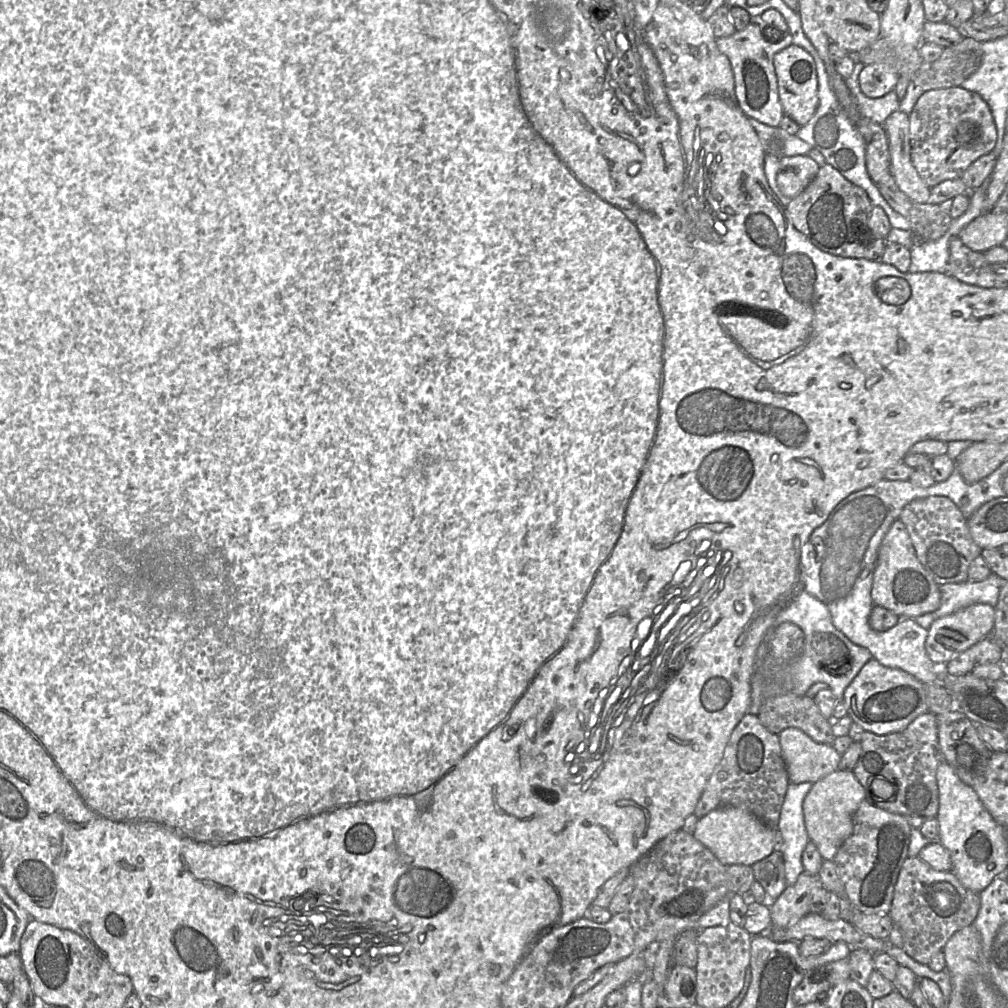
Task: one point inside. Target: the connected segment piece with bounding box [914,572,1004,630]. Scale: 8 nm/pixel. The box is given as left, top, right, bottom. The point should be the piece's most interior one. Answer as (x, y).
(954, 596)

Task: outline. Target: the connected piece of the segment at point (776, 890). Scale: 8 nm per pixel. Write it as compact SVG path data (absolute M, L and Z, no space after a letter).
M774 851L751 867L754 878L765 890L768 901L774 901L786 889L784 860L781 852Z

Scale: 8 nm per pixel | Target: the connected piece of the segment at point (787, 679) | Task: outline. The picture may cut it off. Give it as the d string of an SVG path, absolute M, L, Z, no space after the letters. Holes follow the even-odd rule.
M802 590L786 608L775 617L772 628L777 628L784 622L796 624L804 633L804 648L802 652L783 669L783 688L797 695L805 695L808 688L817 682L829 686L836 699L844 699L844 691L857 676L862 667L873 658L870 651L854 644L833 624L831 614L824 603ZM843 643L849 651L849 660L836 659L837 645Z

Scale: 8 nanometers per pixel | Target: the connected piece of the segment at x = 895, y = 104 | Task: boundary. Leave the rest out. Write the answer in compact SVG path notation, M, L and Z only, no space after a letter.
M856 62L853 73L845 83L857 105L860 114L870 121L882 125L886 118L899 109L900 99L895 91L890 91L880 98L869 98L860 89L859 74L865 64Z

